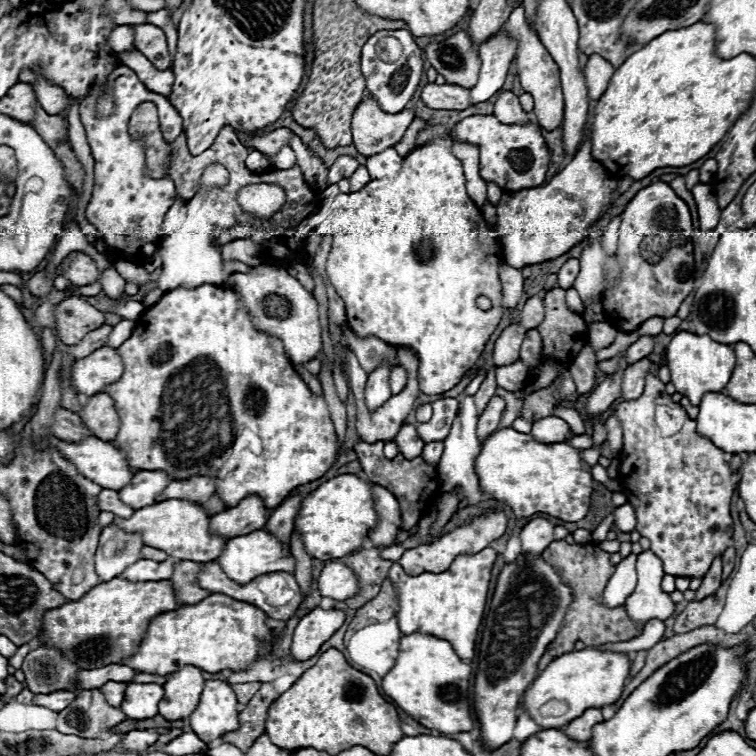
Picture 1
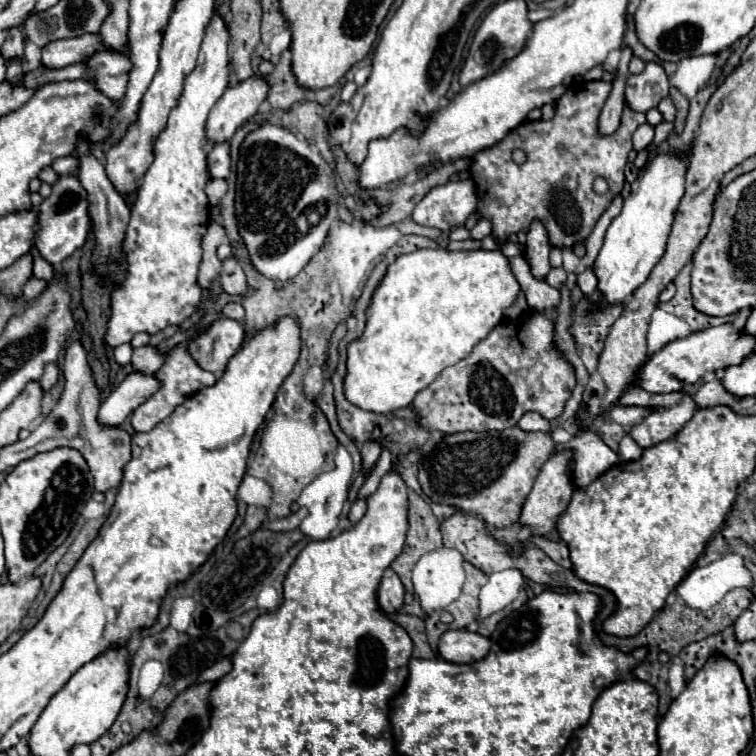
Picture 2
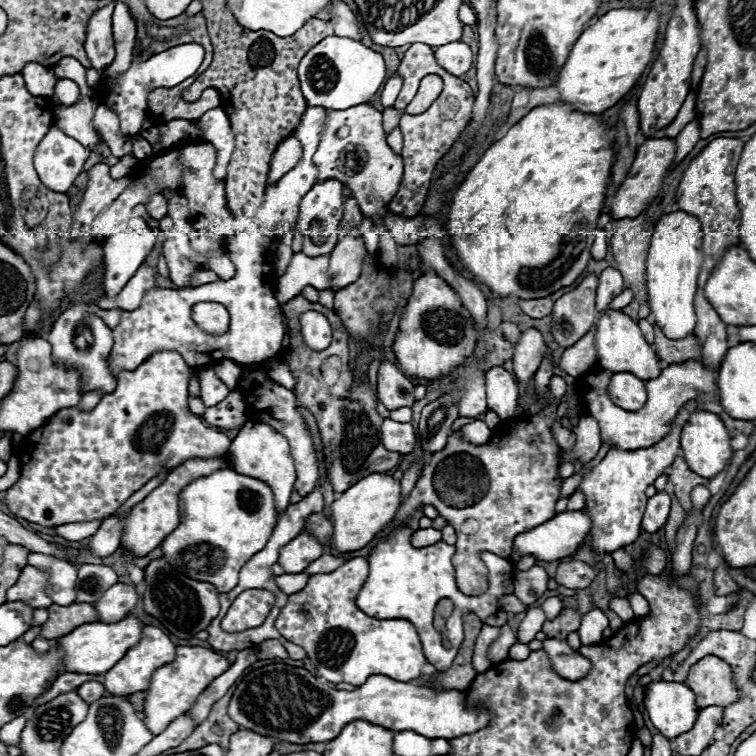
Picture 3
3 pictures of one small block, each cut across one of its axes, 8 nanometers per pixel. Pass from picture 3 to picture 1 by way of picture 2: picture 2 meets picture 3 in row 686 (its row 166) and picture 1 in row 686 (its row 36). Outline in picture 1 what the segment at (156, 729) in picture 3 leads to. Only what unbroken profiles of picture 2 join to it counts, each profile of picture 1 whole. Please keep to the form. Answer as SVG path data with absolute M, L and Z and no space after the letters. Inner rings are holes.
M206 680L200 704L188 716L192 730L204 742L212 742L228 732L238 730L238 710L236 694L228 682Z

